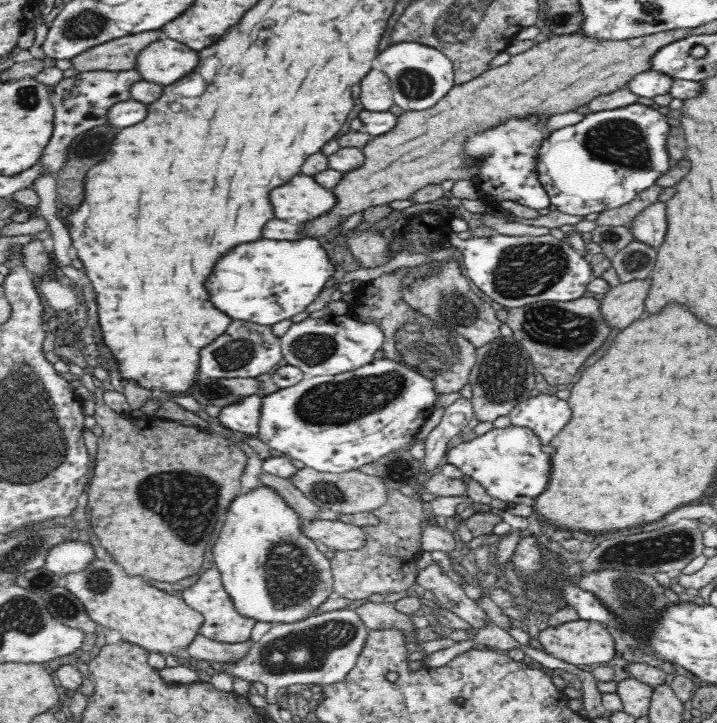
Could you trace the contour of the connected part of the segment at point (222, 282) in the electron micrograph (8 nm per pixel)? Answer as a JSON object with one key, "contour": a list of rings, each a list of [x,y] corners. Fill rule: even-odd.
{"contour":[[[262,238],[252,244],[240,244],[221,256],[208,280],[208,294],[212,304],[232,320],[272,326],[304,311],[318,298],[333,274],[334,263],[330,263],[326,249],[318,239]]]}

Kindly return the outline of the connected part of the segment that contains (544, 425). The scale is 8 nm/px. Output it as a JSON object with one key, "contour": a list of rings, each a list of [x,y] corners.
{"contour":[[[540,392],[538,396],[517,404],[509,417],[512,426],[530,429],[536,433],[542,445],[549,445],[566,426],[570,414],[572,410],[566,400]]]}

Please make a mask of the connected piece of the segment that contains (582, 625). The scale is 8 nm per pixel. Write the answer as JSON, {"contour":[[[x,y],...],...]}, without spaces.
{"contour":[[[576,619],[558,626],[549,626],[539,632],[537,639],[545,652],[574,666],[608,663],[616,657],[612,635],[604,625],[597,622]]]}

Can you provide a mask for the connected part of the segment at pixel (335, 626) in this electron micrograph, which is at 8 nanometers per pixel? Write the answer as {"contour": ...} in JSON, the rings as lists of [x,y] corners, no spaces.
{"contour":[[[354,607],[314,614],[298,622],[275,623],[241,659],[222,663],[223,670],[215,671],[209,682],[228,692],[233,690],[234,678],[262,682],[267,690],[265,698],[272,704],[277,702],[276,692],[284,686],[340,683],[356,666],[368,631]]]}

